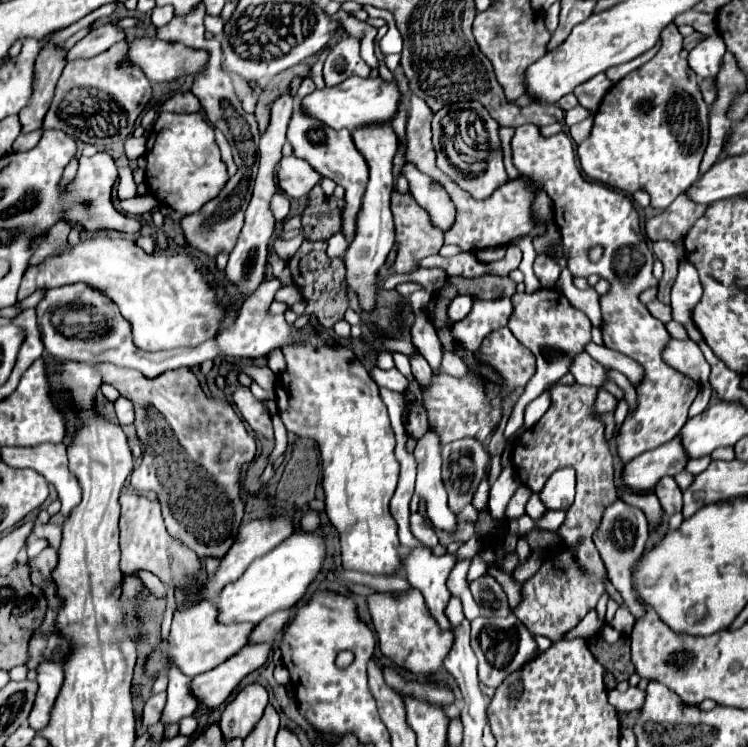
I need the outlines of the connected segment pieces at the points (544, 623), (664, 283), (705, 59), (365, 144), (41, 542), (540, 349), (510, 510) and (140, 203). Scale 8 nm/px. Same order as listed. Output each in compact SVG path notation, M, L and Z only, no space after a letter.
M580 384L554 386L552 388L552 404L550 404L548 412L540 418L540 422L536 426L532 426L530 430L524 430L518 436L514 454L512 454L512 462L514 462L514 468L516 468L522 484L526 484L534 492L538 492L544 486L544 482L548 480L548 476L552 472L556 472L558 468L572 466L576 470L576 480L578 480L576 500L574 500L574 506L566 512L566 522L556 530L556 534L564 546L560 546L558 550L552 552L552 562L542 562L540 570L530 580L526 580L522 584L520 604L510 610L532 634L544 634L552 642L560 642L564 632L568 628L574 628L582 620L582 616L588 614L588 610L592 610L596 606L596 602L604 594L606 582L608 582L606 566L592 542L592 534L600 526L604 510L618 500L618 494L614 488L614 460L610 454L610 446L604 438L604 426L600 420L594 418L596 392L598 392L598 388L594 388L594 386L580 386Z
M666 240L654 242L652 250L654 250L656 258L662 260L662 264L664 264L664 276L662 276L660 286L658 286L658 300L664 304L670 304L670 290L672 290L672 284L676 280L678 262L684 256L684 250L682 250L682 246L676 246L674 242L666 242Z
M714 34L704 38L688 56L690 68L696 72L700 80L716 78L718 68L716 68L716 56L724 56L724 40Z
M372 124L372 126L356 128L352 132L352 140L368 162L370 180L368 180L366 194L362 200L362 210L358 214L356 240L352 240L352 244L348 246L344 262L346 262L346 282L360 296L360 308L368 312L374 308L374 298L376 298L376 288L378 288L378 280L376 280L378 270L386 262L386 258L394 246L394 222L392 222L392 212L390 212L390 192L394 188L392 160L398 150L398 136L396 136L392 124Z
M32 539L27 542L26 546L26 555L27 555L27 560L30 560L37 556L43 549L48 547L49 544L47 540L45 539Z
M536 290L532 294L514 294L512 296L512 316L508 320L508 328L512 330L512 334L532 350L532 354L536 356L538 360L538 368L536 368L536 374L532 376L532 380L528 382L524 394L520 396L520 400L516 402L514 410L512 410L512 416L508 418L508 424L506 424L506 430L504 430L504 436L510 438L512 434L516 434L522 424L524 424L524 408L536 398L540 396L540 392L558 382L566 372L568 372L568 364L572 362L572 356L576 356L576 352L582 352L584 350L584 344L588 344L588 340L592 338L590 336L590 320L588 316L584 316L584 312L576 310L562 292L558 290Z
M520 486L520 488L514 492L514 496L510 498L510 502L508 502L506 518L518 518L518 516L522 516L528 496L530 496L530 490L528 490L526 486Z
M147 194L120 201L120 206L127 215L135 217L150 212L155 206L160 206L160 202L153 195Z

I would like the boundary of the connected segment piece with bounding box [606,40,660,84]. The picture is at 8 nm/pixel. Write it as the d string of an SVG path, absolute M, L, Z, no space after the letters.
M660 40L656 42L656 46L654 46L654 48L650 48L648 52L644 52L644 54L640 54L640 56L636 56L636 60L630 60L630 62L608 68L606 76L616 84L616 82L618 82L618 80L622 80L626 74L630 74L632 70L636 70L636 68L640 68L642 64L646 64L646 62L656 54L656 50L658 50L658 48L660 48Z

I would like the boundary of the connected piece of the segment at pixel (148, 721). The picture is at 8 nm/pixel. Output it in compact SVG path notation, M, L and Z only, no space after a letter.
M166 692L154 694L148 698L148 702L144 704L144 712L142 712L142 728L144 730L148 730L152 724L156 724L160 720L164 704L166 704Z

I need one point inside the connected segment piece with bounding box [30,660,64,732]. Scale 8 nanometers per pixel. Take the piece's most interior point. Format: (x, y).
(50, 676)

